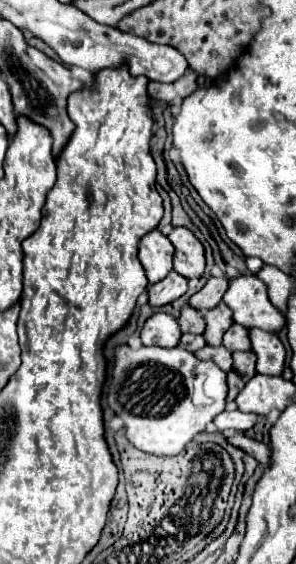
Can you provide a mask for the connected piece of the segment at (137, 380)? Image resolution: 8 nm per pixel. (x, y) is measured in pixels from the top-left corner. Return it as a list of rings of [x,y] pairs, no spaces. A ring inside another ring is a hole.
[[[163,312],[153,314],[141,330],[143,348],[133,350],[129,346],[119,346],[115,350],[113,370],[109,372],[111,378],[107,378],[107,384],[105,384],[107,402],[113,408],[113,412],[119,418],[123,418],[127,428],[127,438],[131,440],[131,444],[135,444],[143,452],[157,454],[157,456],[179,454],[185,448],[185,444],[193,440],[195,434],[203,432],[207,424],[213,422],[213,418],[225,410],[225,400],[227,400],[225,372],[215,362],[199,360],[195,358],[195,354],[179,348],[177,346],[179,338],[181,338],[181,330],[173,316]]]

